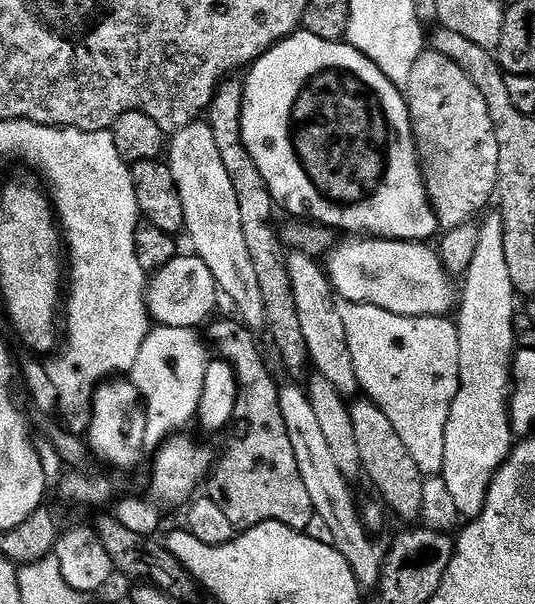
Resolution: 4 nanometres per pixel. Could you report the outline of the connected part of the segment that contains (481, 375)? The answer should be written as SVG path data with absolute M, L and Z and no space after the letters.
M498 214L491 216L484 215L479 227L479 237L477 238L477 250L474 251L473 260L469 263L469 268L462 277L463 292L461 288L461 299L457 304L457 323L459 325L459 345L461 346L461 358L459 359L459 389L457 390L457 398L453 398L453 406L449 410L449 422L445 422L445 462L443 463L442 478L445 486L449 486L449 494L456 504L460 517L464 521L470 522L475 520L481 514L481 510L485 510L485 502L489 494L489 486L493 482L493 478L497 474L497 470L503 465L508 456L511 454L513 447L513 437L511 435L511 415L509 413L509 393L513 388L513 357L517 351L515 346L515 313L517 311L517 293L513 286L513 281L509 279L509 270L505 263L505 232L501 226L501 218Z

